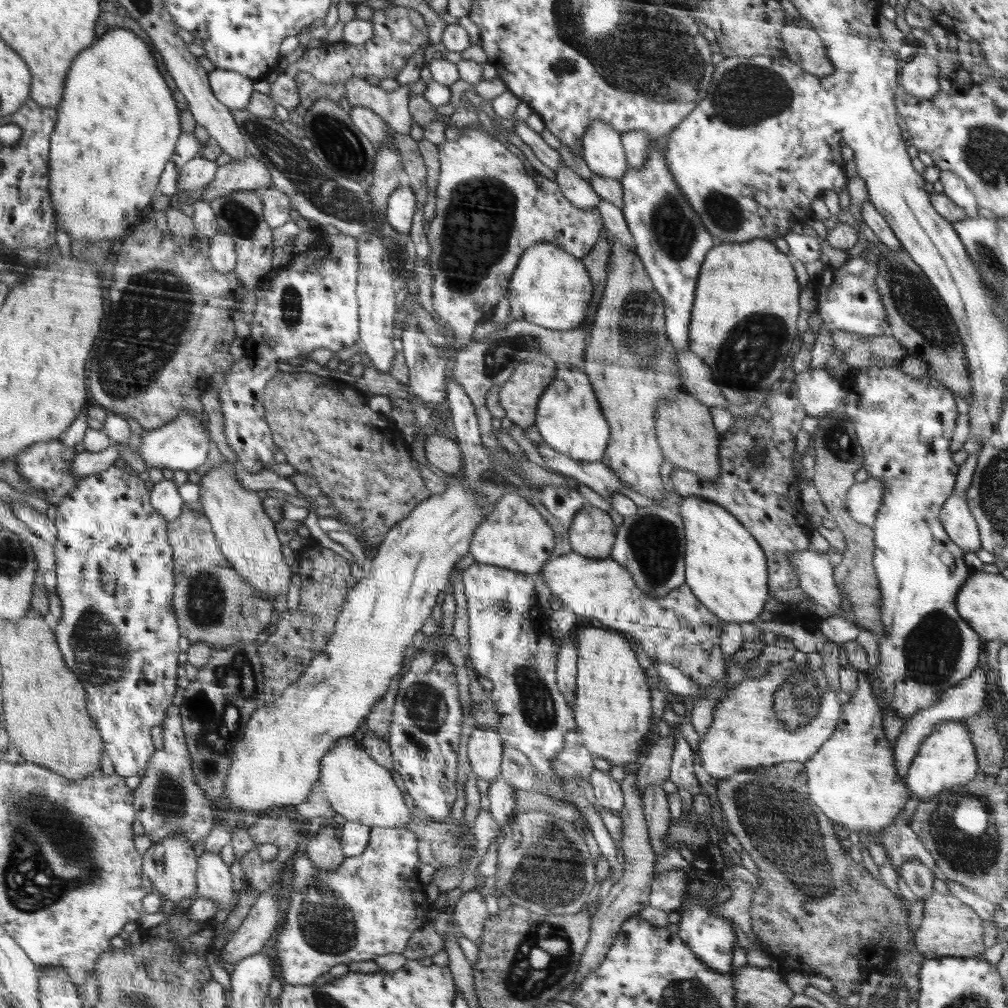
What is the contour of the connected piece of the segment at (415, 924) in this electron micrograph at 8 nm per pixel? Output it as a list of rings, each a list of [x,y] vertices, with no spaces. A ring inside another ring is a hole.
[[[379,827],[370,828],[370,835],[367,847],[362,854],[346,858],[341,862],[339,867],[331,871],[323,871],[317,869],[307,854],[302,853],[298,858],[294,859],[292,866],[292,877],[287,880],[290,886],[290,904],[286,910],[286,921],[282,925],[282,930],[276,935],[274,942],[274,958],[276,958],[276,970],[278,976],[284,980],[285,984],[290,985],[312,985],[318,976],[322,976],[325,972],[336,964],[350,964],[350,962],[364,962],[367,960],[374,961],[376,956],[384,956],[387,954],[400,954],[408,944],[408,940],[418,928],[422,928],[426,924],[426,916],[430,912],[430,908],[420,906],[422,902],[426,902],[426,894],[420,890],[420,880],[418,880],[418,852],[416,852],[416,836],[408,831],[405,827],[394,827],[394,829],[386,829]]]

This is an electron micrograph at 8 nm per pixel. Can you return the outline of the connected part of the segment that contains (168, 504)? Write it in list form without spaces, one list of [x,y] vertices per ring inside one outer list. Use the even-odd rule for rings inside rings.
[[[163,479],[149,491],[152,505],[167,522],[173,521],[184,509],[179,486],[174,481]]]

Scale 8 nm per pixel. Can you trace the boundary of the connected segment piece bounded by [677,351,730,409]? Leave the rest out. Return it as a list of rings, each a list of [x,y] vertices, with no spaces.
[[[692,351],[677,352],[677,365],[684,391],[700,399],[706,406],[725,408],[730,400],[724,394],[724,388],[713,381],[712,371],[704,361]]]

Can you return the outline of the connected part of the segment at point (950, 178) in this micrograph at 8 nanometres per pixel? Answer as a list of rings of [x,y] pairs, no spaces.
[[[943,170],[940,173],[940,182],[943,184],[943,193],[948,196],[956,206],[960,206],[966,212],[967,217],[979,217],[978,201],[975,194],[967,187],[955,172]]]

